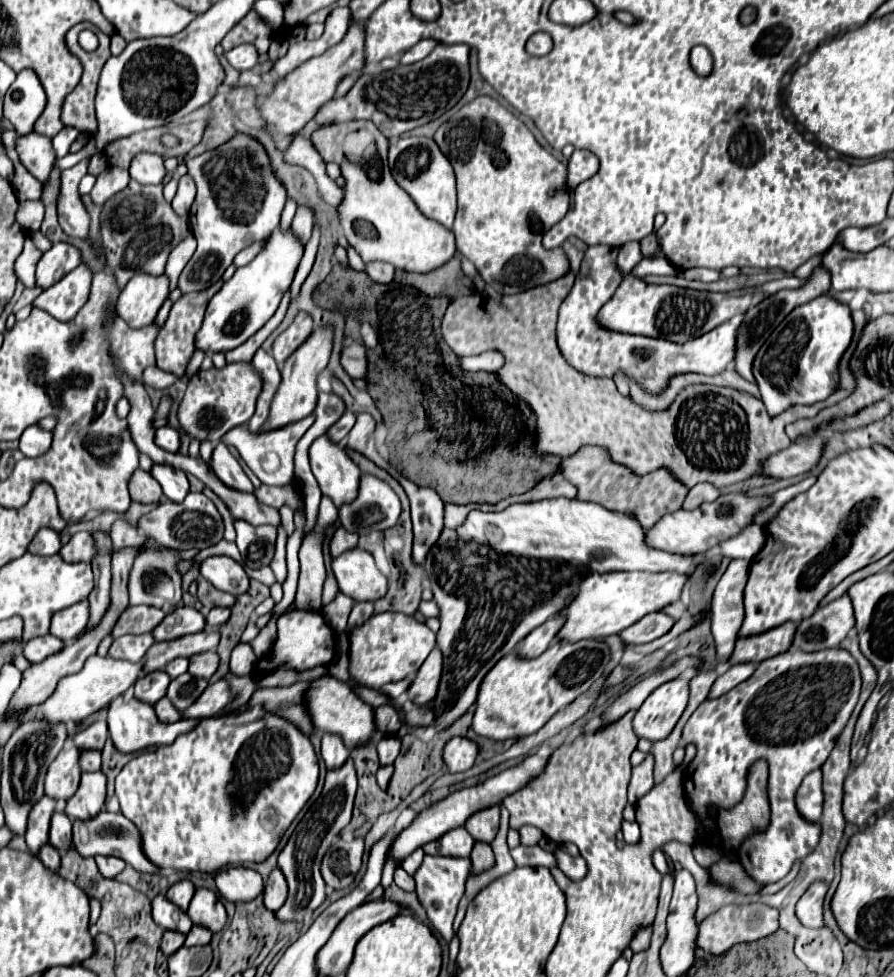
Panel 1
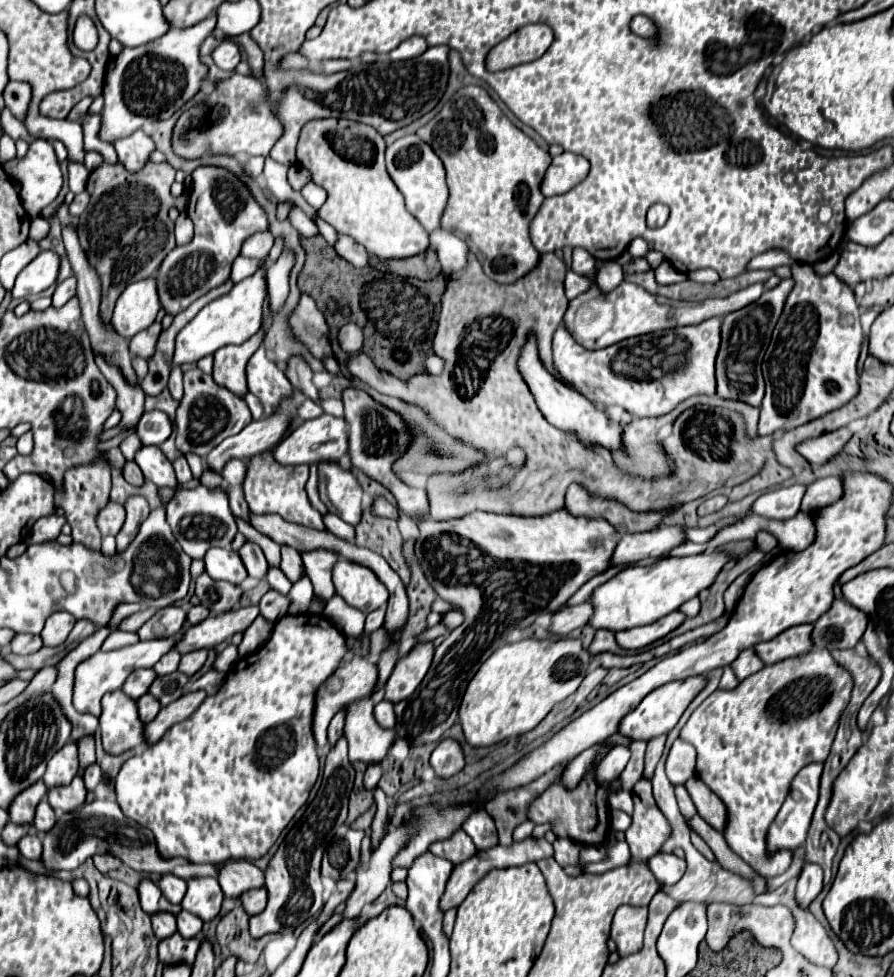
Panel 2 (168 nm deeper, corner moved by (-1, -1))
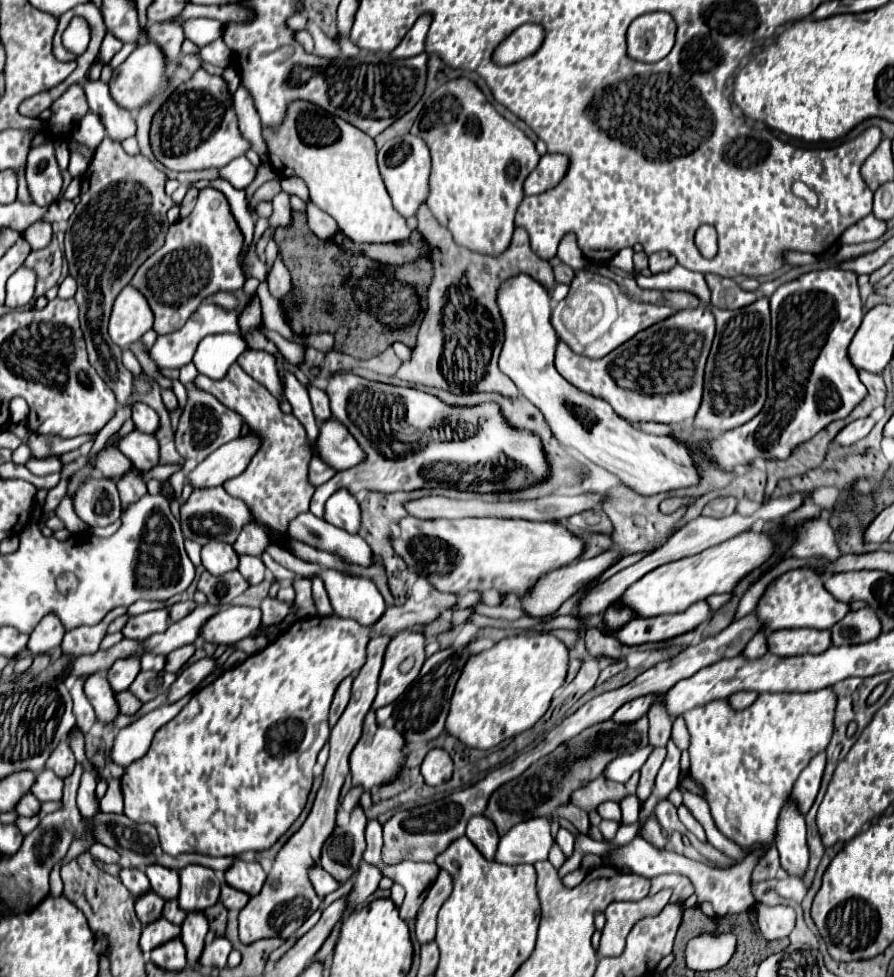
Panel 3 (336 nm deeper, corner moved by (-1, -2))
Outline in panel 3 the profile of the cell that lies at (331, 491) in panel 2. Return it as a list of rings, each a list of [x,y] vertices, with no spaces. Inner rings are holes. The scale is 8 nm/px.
[[[336,491],[324,505],[324,521],[340,527],[348,533],[358,533],[360,529],[360,505],[350,495],[350,491]]]

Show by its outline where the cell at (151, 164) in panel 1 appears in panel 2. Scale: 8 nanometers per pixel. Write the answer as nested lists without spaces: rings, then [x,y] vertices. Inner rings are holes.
[[[136,130],[136,134],[128,138],[120,138],[120,142],[114,142],[114,148],[120,164],[124,164],[124,168],[132,174],[140,172],[150,162],[150,154],[156,150],[154,140],[142,130]]]

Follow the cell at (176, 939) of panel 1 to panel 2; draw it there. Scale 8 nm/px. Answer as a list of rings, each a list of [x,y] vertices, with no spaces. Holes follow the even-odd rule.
[[[154,914],[152,916],[152,926],[154,926],[154,934],[156,934],[158,940],[166,940],[174,932],[178,932],[174,914]]]

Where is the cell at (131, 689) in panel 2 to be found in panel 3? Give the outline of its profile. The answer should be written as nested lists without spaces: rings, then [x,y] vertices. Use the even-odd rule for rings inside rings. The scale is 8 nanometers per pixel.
[[[132,657],[116,659],[108,669],[108,683],[114,691],[124,691],[130,687],[132,679],[136,679],[138,673],[140,673],[138,659],[132,659]]]

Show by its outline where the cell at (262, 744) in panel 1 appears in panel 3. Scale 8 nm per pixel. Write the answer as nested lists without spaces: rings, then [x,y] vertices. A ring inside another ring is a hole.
[[[336,615],[328,617],[306,617],[290,625],[286,633],[282,633],[278,639],[274,639],[268,647],[258,651],[256,655],[250,655],[244,663],[222,671],[222,675],[198,691],[186,707],[170,721],[166,727],[162,727],[150,745],[150,751],[126,767],[126,773],[122,777],[122,795],[124,795],[124,815],[132,819],[134,823],[150,823],[158,829],[160,845],[164,853],[168,855],[180,855],[184,851],[200,851],[204,855],[212,857],[228,857],[228,855],[240,855],[246,851],[264,851],[272,847],[286,831],[288,827],[300,817],[308,793],[312,789],[312,769],[316,763],[316,757],[324,743],[330,737],[328,727],[328,709],[332,703],[332,695],[340,683],[340,679],[348,677],[352,671],[358,671],[364,665],[364,647],[368,645],[368,627],[360,627],[360,623],[352,619],[340,619]]]

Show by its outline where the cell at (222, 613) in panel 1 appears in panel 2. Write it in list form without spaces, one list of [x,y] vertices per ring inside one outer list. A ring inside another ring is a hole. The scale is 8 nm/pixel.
[[[192,606],[190,612],[188,612],[188,622],[190,624],[200,624],[208,616],[210,616],[210,610],[206,606]]]

